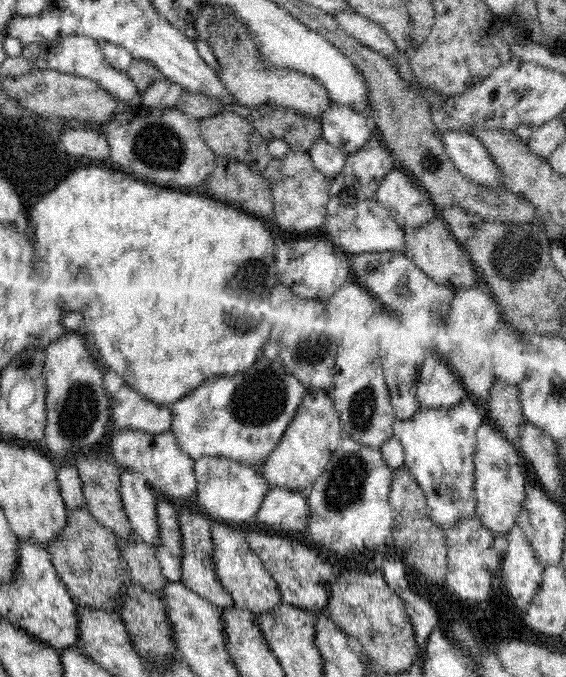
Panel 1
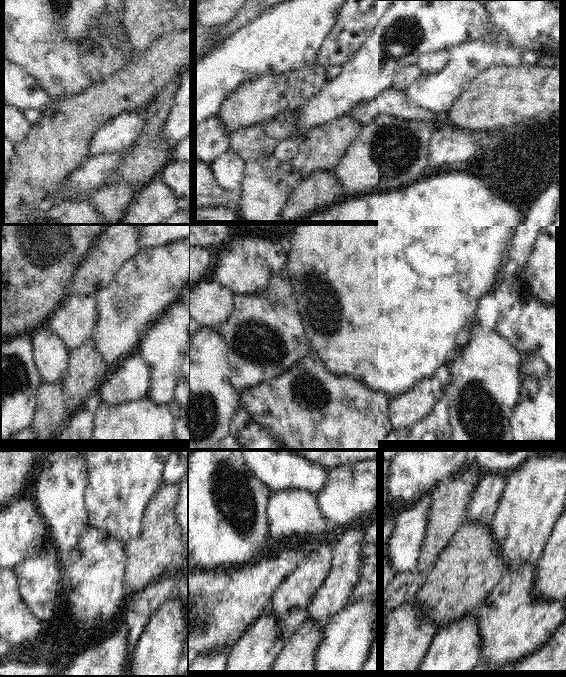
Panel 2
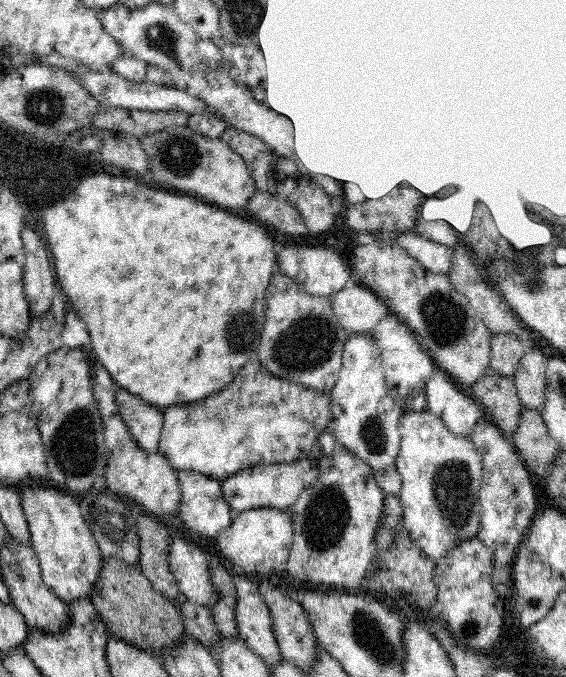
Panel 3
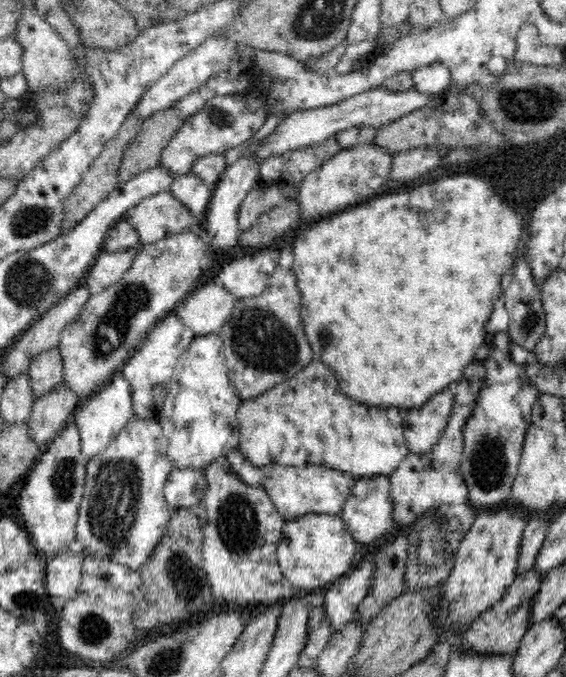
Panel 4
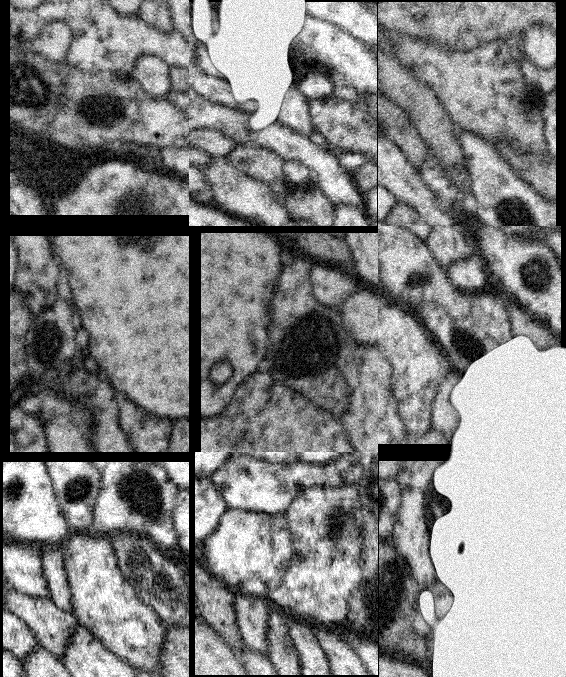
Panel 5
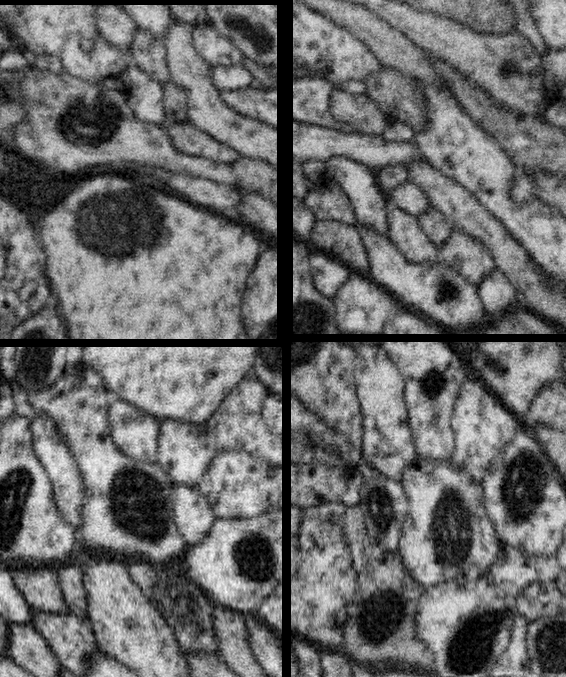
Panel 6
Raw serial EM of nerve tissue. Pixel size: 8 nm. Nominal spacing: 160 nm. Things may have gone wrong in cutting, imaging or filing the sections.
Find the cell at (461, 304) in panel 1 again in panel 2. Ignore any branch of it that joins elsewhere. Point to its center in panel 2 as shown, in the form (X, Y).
(74, 322)

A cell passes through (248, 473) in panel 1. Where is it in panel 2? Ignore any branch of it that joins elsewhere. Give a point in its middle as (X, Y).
(351, 489)

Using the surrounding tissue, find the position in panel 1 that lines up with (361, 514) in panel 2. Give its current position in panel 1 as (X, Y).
(207, 523)

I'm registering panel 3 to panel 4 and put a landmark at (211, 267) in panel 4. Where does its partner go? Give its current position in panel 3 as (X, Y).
(354, 267)

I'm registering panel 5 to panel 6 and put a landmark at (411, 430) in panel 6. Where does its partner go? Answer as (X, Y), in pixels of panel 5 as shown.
(398, 419)

